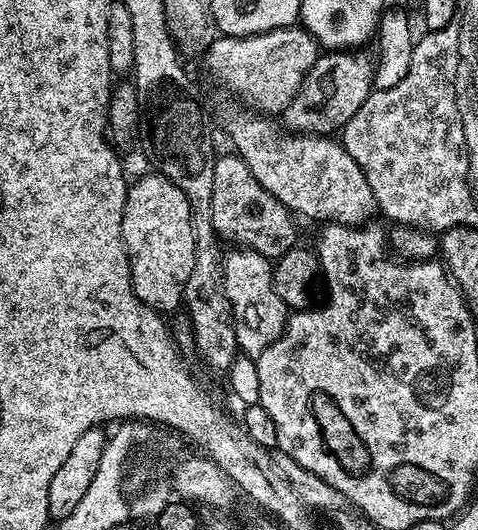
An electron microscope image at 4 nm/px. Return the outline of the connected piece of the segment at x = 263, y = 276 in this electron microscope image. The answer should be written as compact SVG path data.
M247 250L229 251L224 258L226 298L230 298L232 316L236 319L236 342L245 356L260 356L262 350L273 344L288 325L290 309L276 293L272 265L269 257Z

